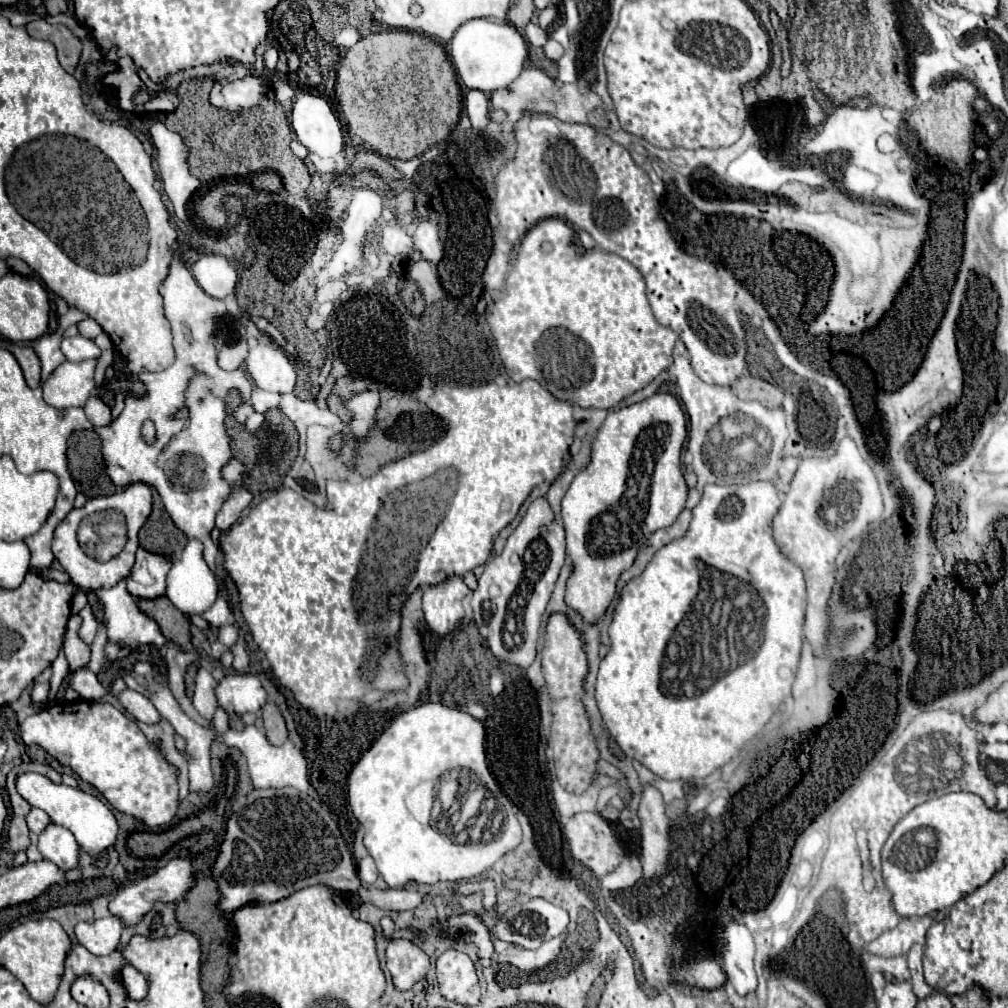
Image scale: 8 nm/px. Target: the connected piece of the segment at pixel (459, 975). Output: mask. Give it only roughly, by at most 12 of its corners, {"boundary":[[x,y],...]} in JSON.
{"boundary":[[447,950],[437,982],[447,1000],[473,1006],[481,986],[467,954]]}

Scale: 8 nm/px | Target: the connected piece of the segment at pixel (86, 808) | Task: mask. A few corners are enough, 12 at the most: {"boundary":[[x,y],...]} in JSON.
{"boundary":[[45,776],[17,790],[75,836],[91,858],[115,844],[117,820],[99,798]]}

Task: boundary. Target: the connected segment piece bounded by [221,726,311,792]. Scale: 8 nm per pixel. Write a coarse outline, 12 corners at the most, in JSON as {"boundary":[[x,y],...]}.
{"boundary":[[257,726],[227,728],[221,742],[245,754],[255,788],[309,790],[305,758]]}

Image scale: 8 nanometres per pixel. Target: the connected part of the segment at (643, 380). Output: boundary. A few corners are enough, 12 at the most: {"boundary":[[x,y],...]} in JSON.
{"boundary":[[557,218],[487,314],[513,382],[611,408],[673,362],[645,280]]}

